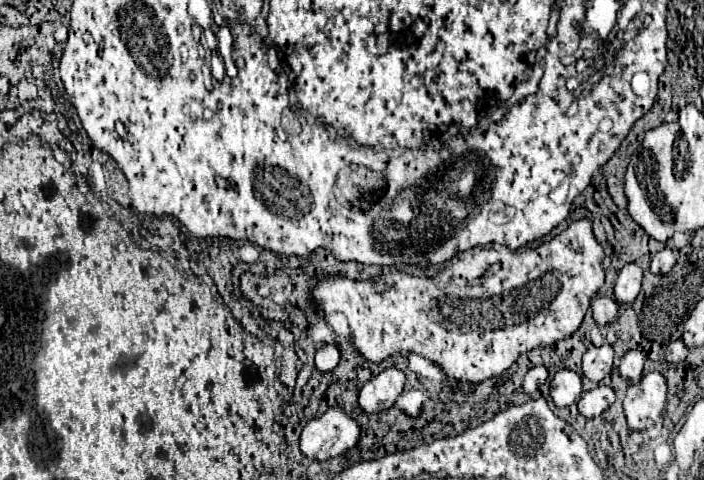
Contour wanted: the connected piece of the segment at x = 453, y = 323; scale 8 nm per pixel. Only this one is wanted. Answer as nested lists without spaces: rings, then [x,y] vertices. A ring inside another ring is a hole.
[[[577,220],[539,248],[509,250],[505,246],[483,246],[481,250],[473,250],[453,260],[451,266],[443,268],[433,278],[415,278],[393,272],[365,282],[347,278],[323,280],[313,290],[313,302],[323,316],[343,312],[349,318],[353,344],[371,362],[381,362],[395,352],[417,352],[437,362],[445,374],[455,380],[483,382],[511,368],[519,354],[555,344],[577,332],[593,294],[605,280],[601,258],[603,248],[593,236],[591,222]]]

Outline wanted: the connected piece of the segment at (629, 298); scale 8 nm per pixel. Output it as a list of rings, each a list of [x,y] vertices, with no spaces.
[[[627,264],[621,268],[615,280],[615,298],[617,302],[633,302],[641,290],[643,270],[637,264]]]

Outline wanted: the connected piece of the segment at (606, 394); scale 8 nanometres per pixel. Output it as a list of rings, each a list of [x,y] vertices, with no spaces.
[[[599,384],[597,388],[593,388],[581,396],[579,412],[585,418],[593,418],[593,416],[599,416],[603,410],[607,410],[613,402],[615,402],[613,388],[607,384]]]

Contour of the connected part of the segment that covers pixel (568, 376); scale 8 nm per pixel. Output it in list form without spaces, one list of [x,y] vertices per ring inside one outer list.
[[[563,368],[555,374],[551,384],[551,398],[557,408],[571,406],[575,400],[579,400],[581,392],[583,392],[583,386],[581,386],[581,376],[577,372]]]

